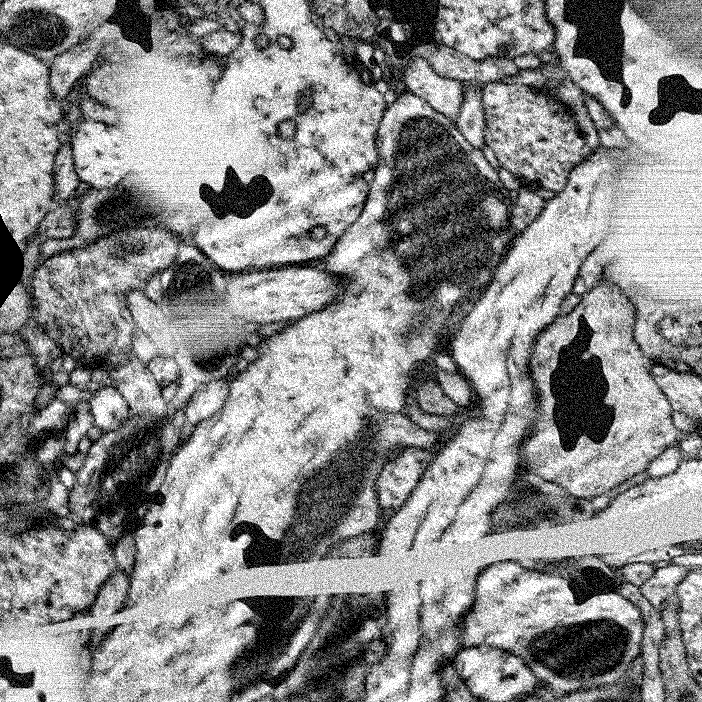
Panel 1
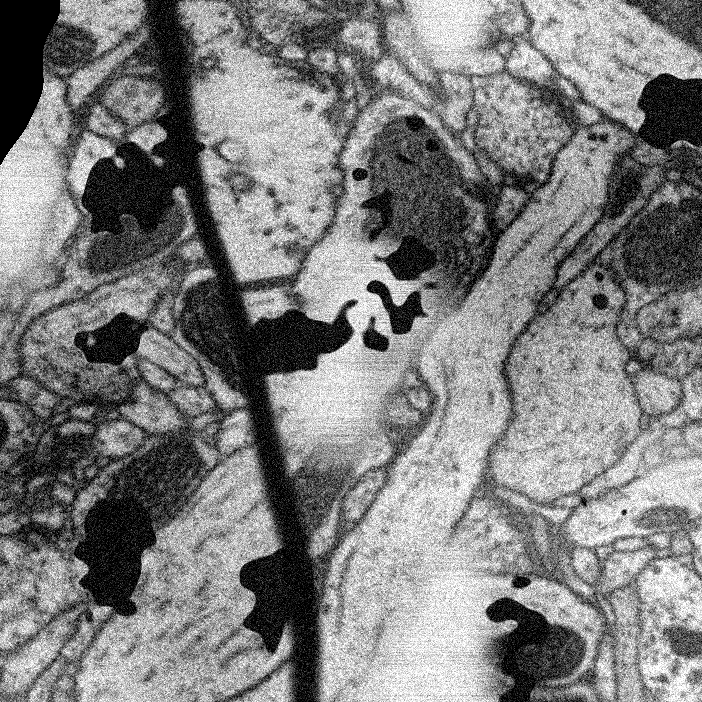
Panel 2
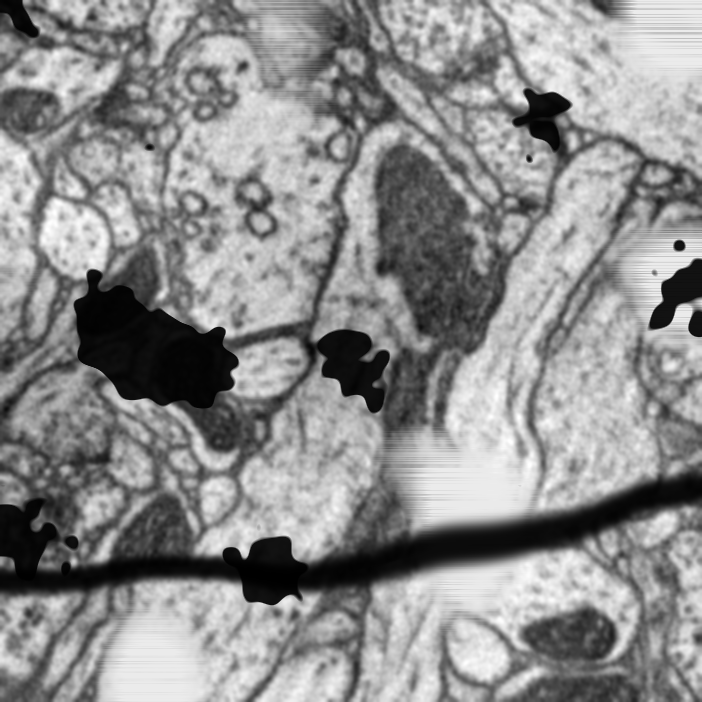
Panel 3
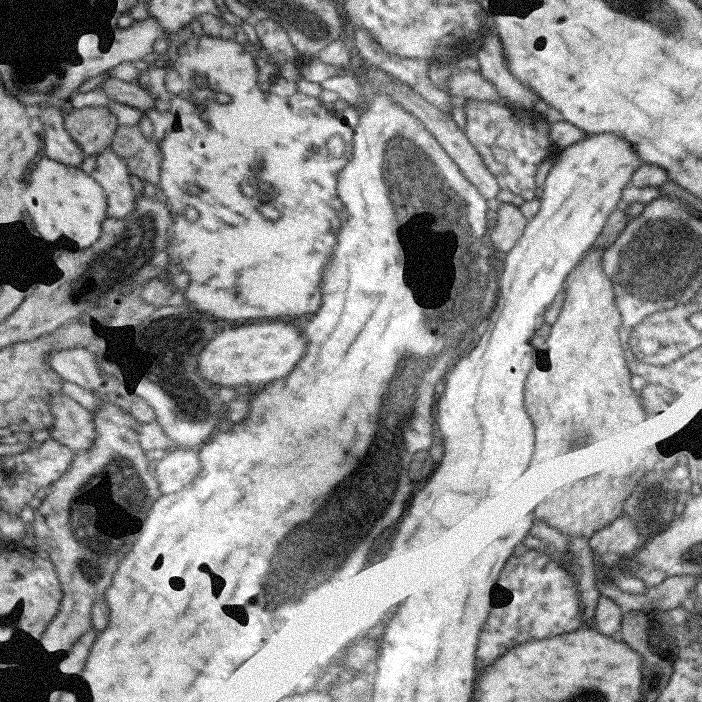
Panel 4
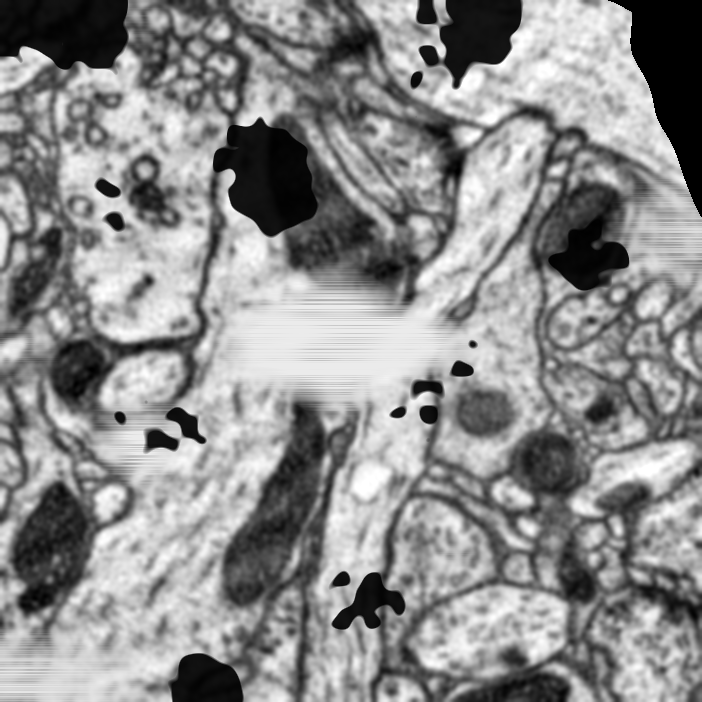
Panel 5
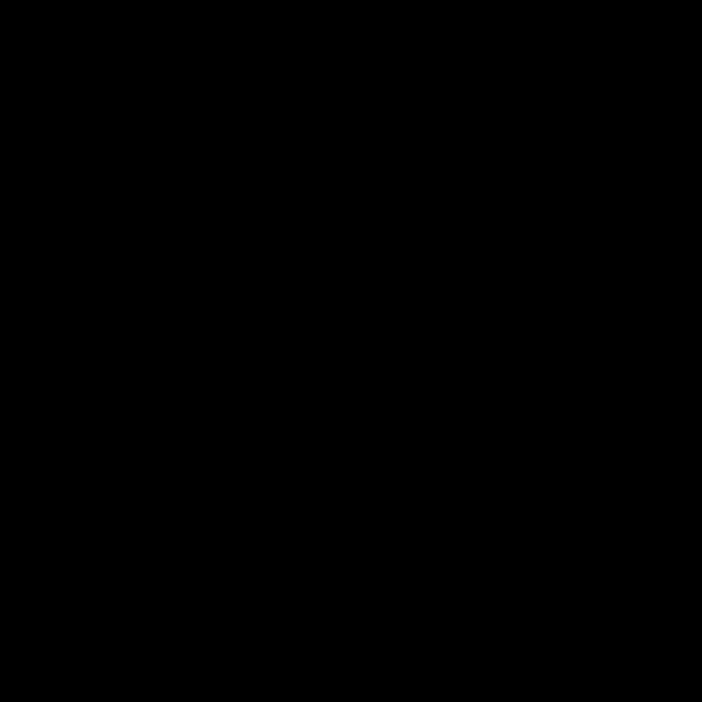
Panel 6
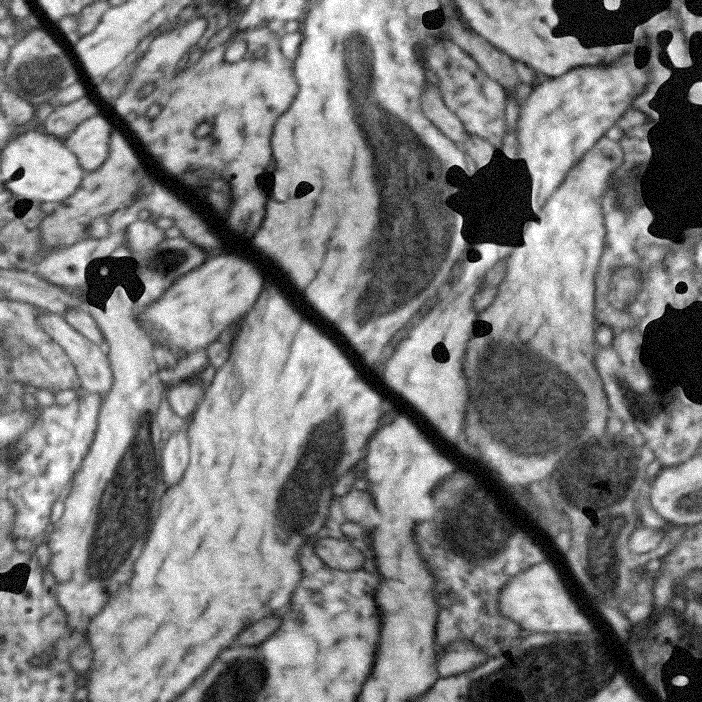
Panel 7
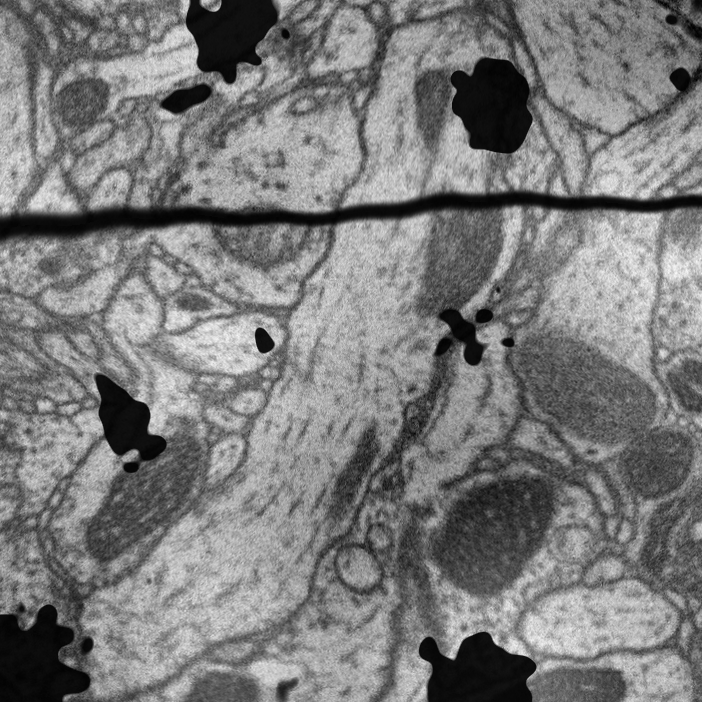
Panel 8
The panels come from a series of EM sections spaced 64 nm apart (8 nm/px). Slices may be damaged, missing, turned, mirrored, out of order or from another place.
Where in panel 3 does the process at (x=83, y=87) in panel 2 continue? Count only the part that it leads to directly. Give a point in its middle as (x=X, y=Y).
(x=48, y=145)

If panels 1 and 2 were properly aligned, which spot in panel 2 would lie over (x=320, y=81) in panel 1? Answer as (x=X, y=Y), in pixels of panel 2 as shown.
(x=263, y=98)

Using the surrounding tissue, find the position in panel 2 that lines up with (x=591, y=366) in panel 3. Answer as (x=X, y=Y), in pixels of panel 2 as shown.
(x=577, y=329)

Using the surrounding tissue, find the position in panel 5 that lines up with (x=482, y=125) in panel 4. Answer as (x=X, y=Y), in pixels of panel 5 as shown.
(x=374, y=134)

